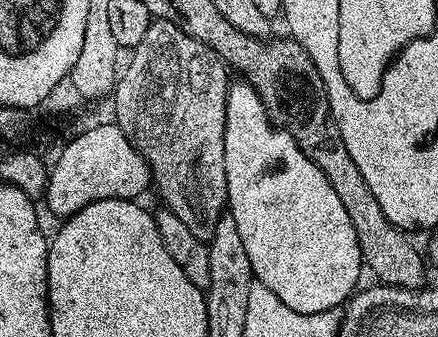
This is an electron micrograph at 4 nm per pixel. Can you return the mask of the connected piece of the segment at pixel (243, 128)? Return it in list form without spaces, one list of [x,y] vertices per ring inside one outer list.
[[[232,81],[228,84],[226,113],[226,189],[228,190],[228,206],[226,211],[227,214],[232,216],[234,225],[238,225],[238,237],[242,237],[242,245],[246,245],[246,257],[250,257],[255,282],[266,285],[266,289],[270,289],[270,293],[274,293],[274,297],[278,297],[278,301],[282,301],[282,305],[286,305],[303,315],[335,311],[351,300],[358,287],[356,282],[360,279],[360,267],[362,271],[360,238],[356,236],[356,230],[350,221],[350,213],[346,213],[346,205],[342,205],[341,192],[336,191],[335,185],[328,180],[328,175],[324,172],[327,170],[321,164],[310,161],[310,157],[306,157],[304,150],[294,141],[294,137],[290,137],[288,131],[281,131],[279,127],[273,124],[262,97],[252,88],[252,84],[247,81],[239,82]]]

